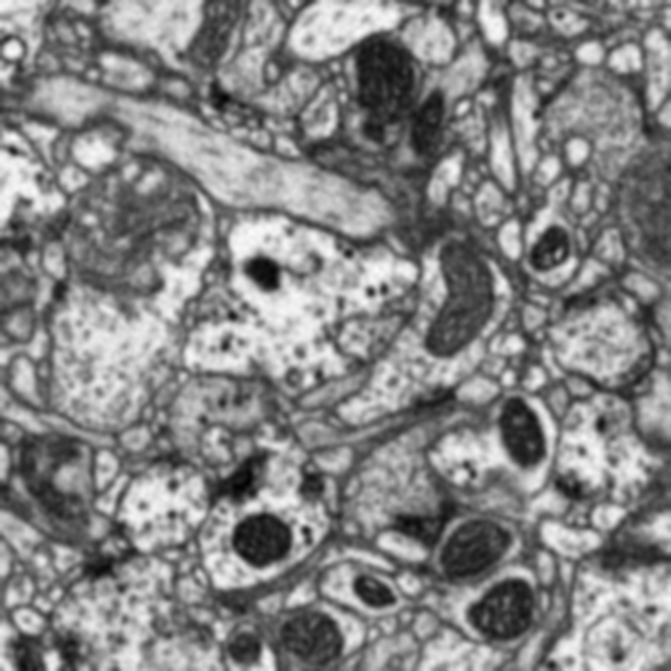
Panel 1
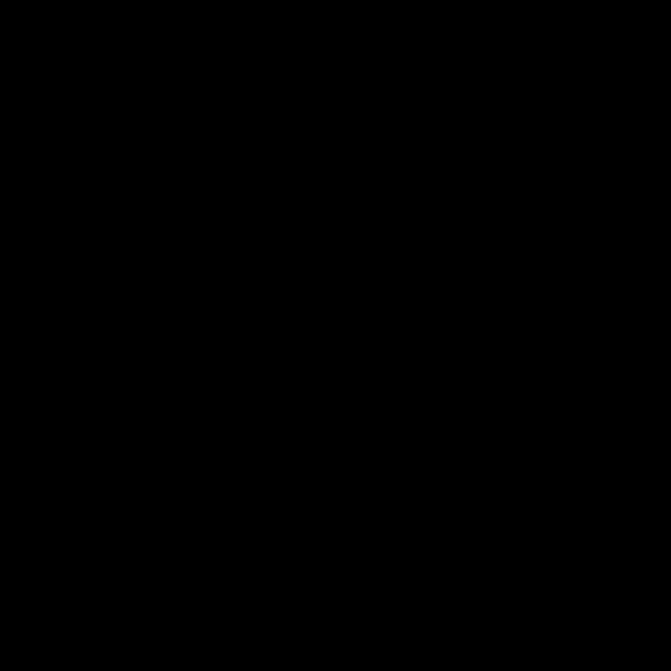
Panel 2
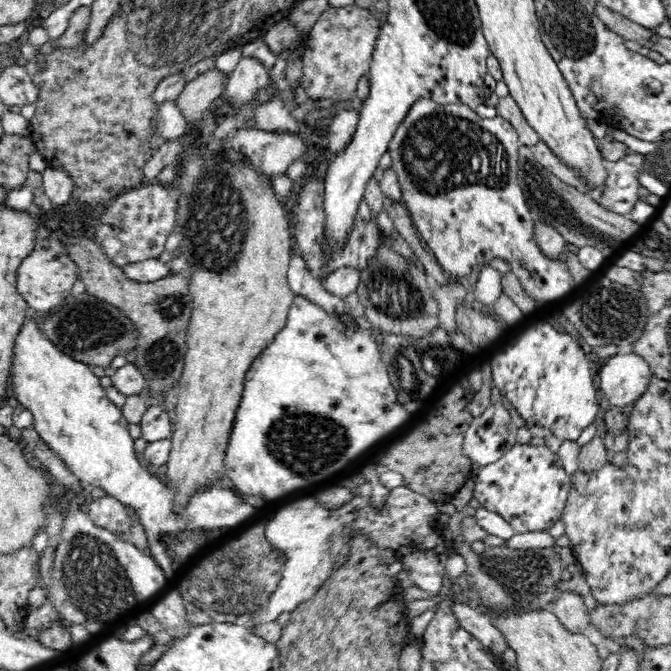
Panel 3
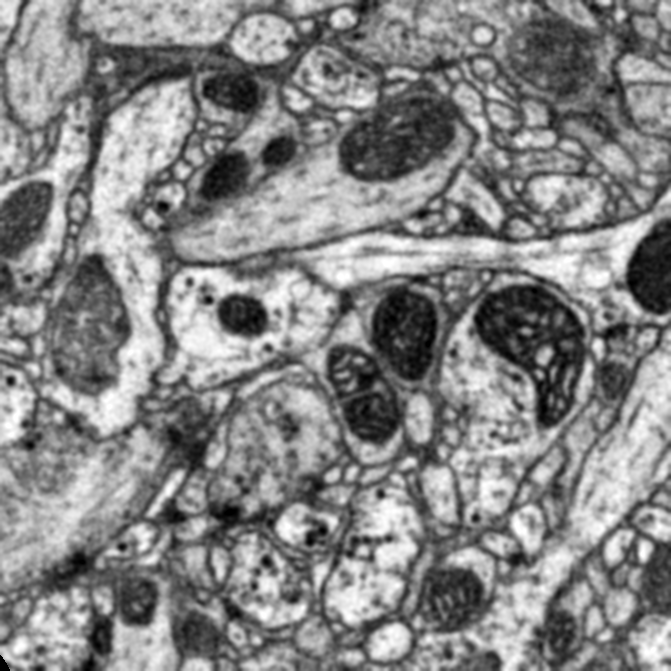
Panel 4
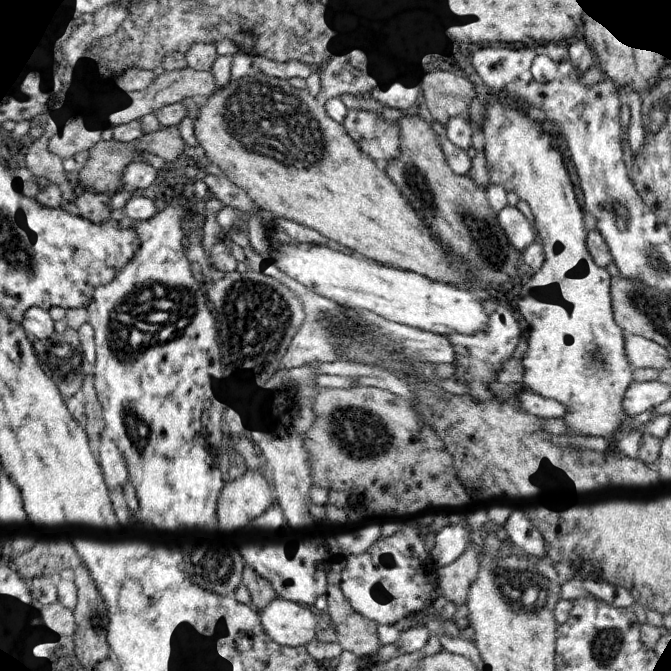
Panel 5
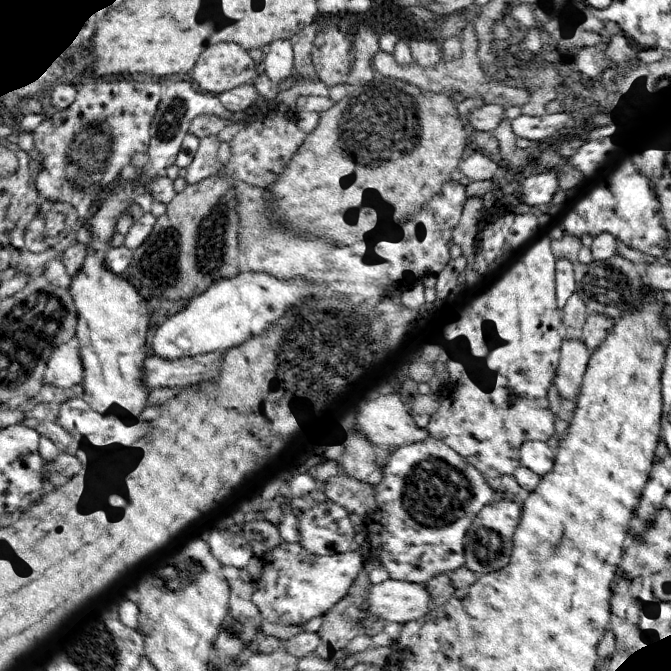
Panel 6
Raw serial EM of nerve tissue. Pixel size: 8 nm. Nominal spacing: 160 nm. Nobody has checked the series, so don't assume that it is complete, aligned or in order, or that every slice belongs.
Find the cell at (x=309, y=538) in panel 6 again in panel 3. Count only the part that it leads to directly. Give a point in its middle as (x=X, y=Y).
(x=487, y=438)

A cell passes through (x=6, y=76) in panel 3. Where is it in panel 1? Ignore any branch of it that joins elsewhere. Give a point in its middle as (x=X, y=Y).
(x=626, y=59)

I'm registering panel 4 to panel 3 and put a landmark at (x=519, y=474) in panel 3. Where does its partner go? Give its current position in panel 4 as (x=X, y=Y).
(x=278, y=567)

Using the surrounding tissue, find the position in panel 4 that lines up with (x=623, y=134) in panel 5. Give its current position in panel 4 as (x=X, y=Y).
(x=53, y=114)

